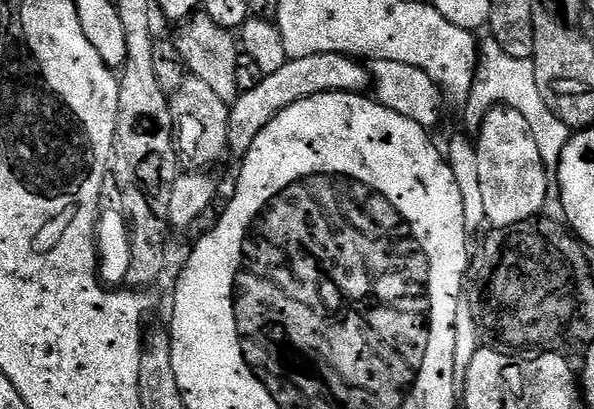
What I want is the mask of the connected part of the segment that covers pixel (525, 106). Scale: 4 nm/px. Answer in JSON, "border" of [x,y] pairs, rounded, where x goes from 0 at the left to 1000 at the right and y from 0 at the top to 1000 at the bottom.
{"border":[[[810,95],[805,108],[795,235],[816,235],[823,257],[872,269],[872,279],[879,279],[879,289],[892,298],[899,347],[906,347],[906,377],[912,377],[912,406],[919,406],[924,425],[934,425],[941,416],[946,367],[953,367],[960,340],[960,315],[929,276],[919,249],[912,249],[912,230],[906,230],[906,200],[899,200],[899,161],[894,147],[859,142],[859,132],[852,132],[852,122],[845,122],[835,98]]]}

